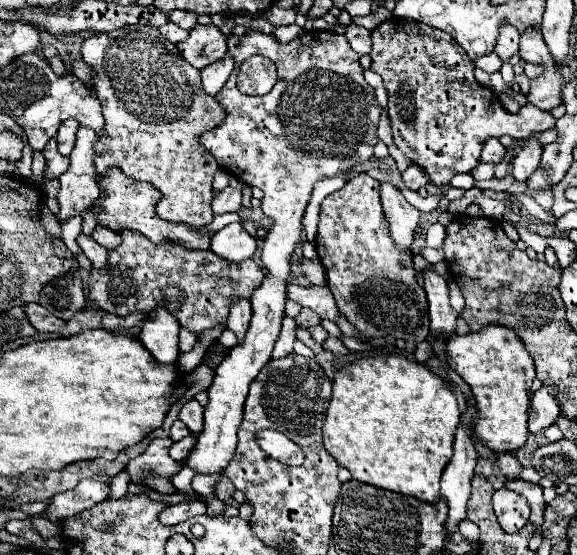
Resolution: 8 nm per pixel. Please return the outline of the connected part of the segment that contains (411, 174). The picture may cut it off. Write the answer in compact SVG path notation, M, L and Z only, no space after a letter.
M411 165L405 173L403 173L403 181L409 189L417 191L419 187L425 187L429 183L427 173L423 173L423 169L419 169L419 165Z

